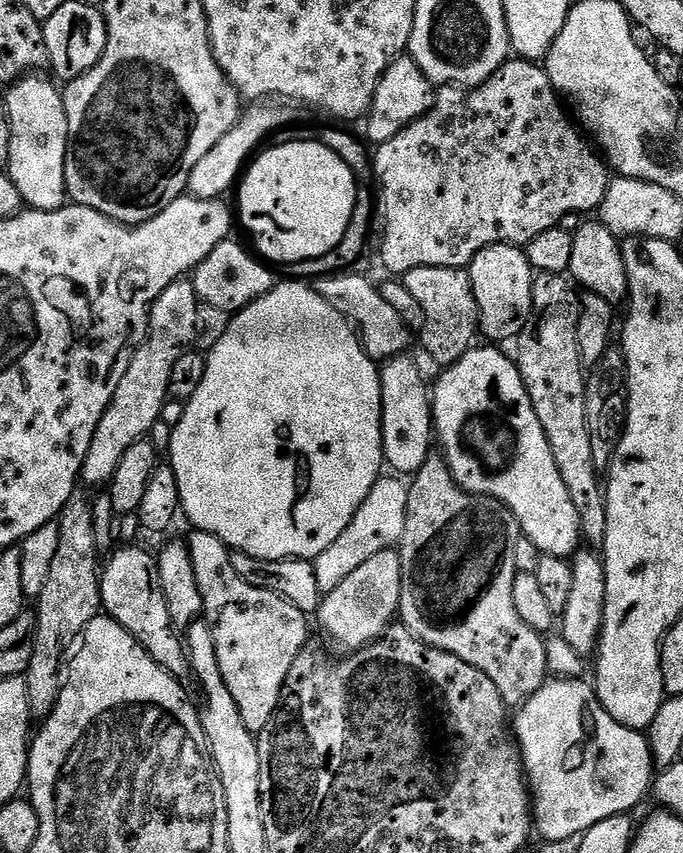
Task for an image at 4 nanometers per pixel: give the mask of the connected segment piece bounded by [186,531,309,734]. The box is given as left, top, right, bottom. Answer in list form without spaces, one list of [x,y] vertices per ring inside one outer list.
[[[193,531],[186,543],[190,550],[190,558],[194,562],[194,578],[198,578],[198,590],[202,594],[204,614],[214,634],[214,650],[218,650],[218,666],[222,666],[222,678],[226,678],[226,690],[238,702],[238,710],[242,714],[242,722],[246,722],[246,730],[258,734],[266,730],[270,718],[276,712],[280,701],[280,691],[290,674],[290,666],[298,658],[298,654],[309,643],[309,617],[298,606],[286,602],[278,594],[270,590],[262,590],[258,586],[250,586],[238,570],[234,570],[232,552],[214,534]]]

